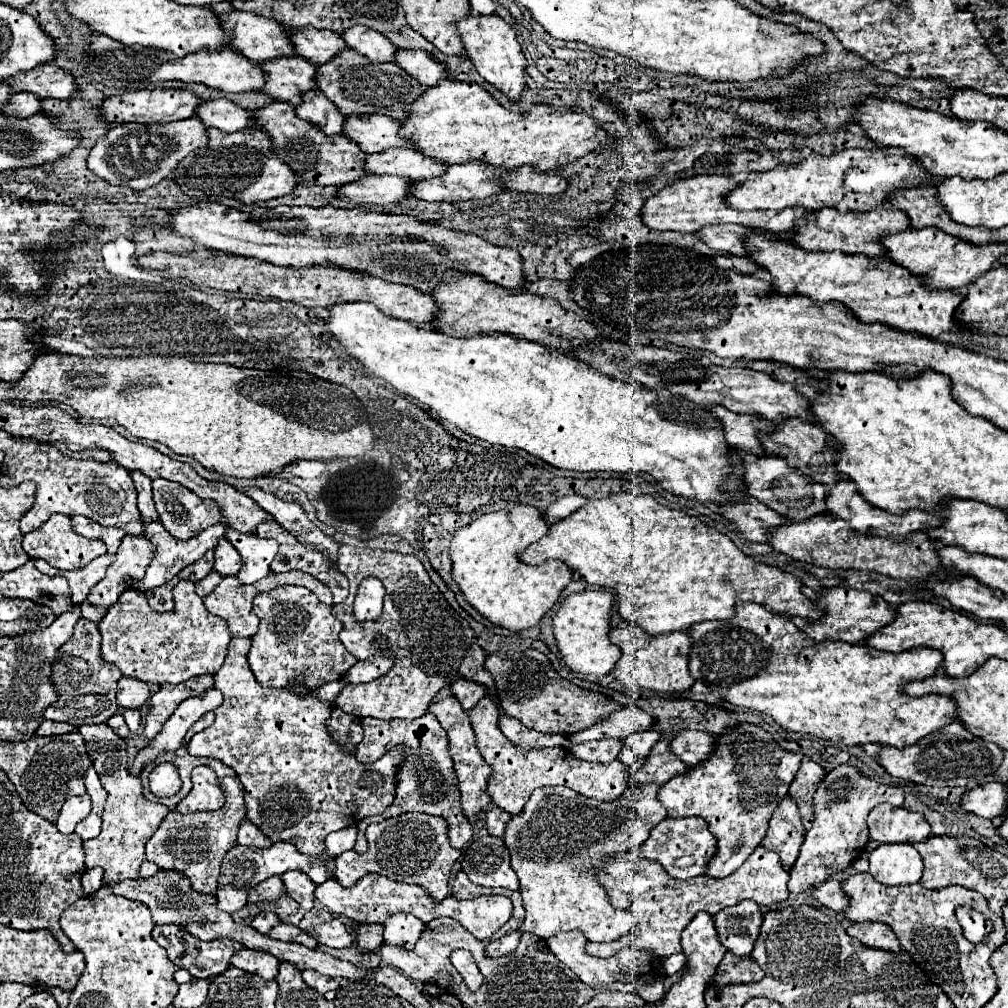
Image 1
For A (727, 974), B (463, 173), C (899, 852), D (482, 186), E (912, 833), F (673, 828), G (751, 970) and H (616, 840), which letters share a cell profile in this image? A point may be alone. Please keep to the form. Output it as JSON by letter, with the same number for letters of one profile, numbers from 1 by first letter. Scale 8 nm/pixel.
{"A":1,"B":2,"C":3,"D":2,"E":4,"F":5,"G":1,"H":6}

